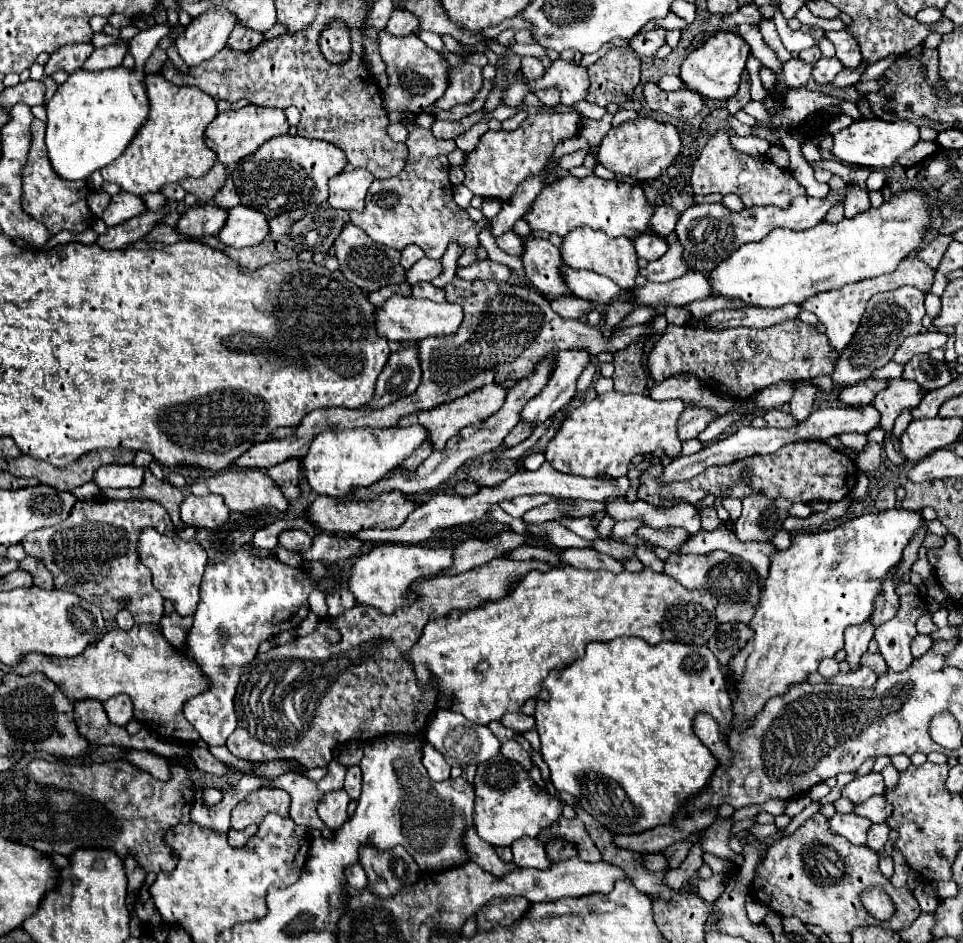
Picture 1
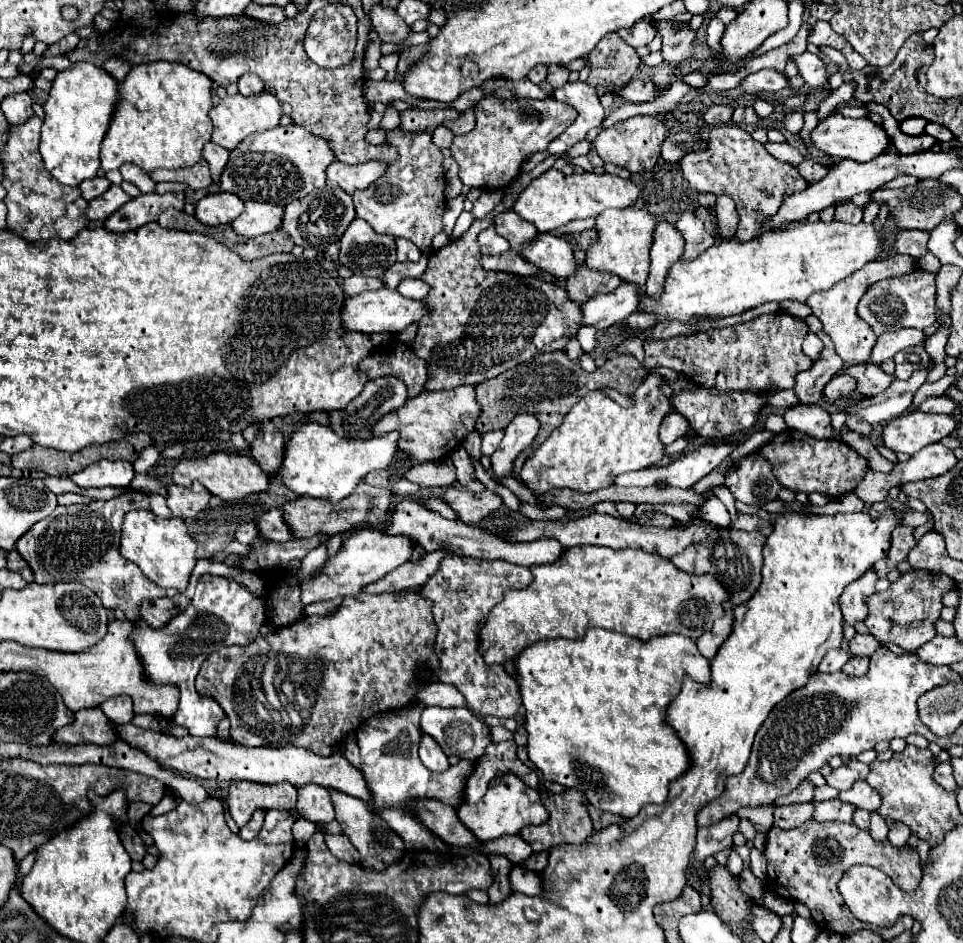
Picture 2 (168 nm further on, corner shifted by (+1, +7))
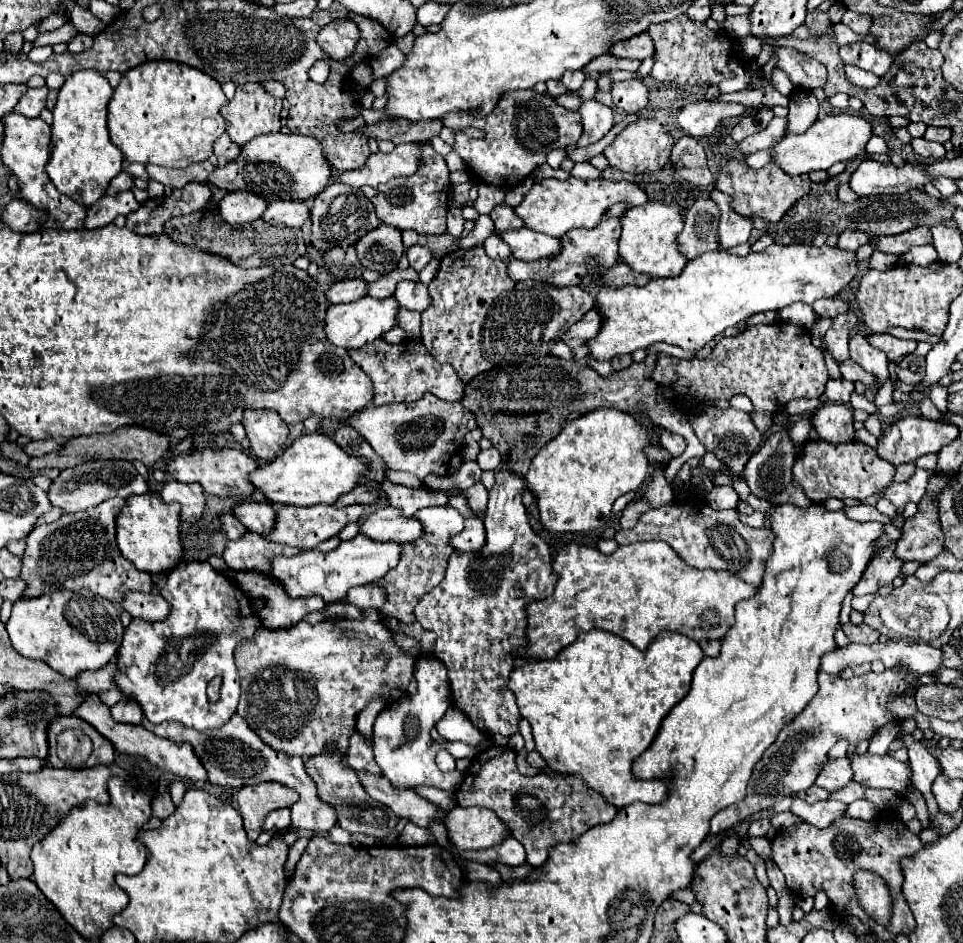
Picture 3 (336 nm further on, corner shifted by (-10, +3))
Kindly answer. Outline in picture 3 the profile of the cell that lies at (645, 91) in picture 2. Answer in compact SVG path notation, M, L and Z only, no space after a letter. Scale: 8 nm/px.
M629 79L629 81L619 81L611 89L613 101L619 109L625 113L639 113L647 107L649 103L649 91L639 79Z

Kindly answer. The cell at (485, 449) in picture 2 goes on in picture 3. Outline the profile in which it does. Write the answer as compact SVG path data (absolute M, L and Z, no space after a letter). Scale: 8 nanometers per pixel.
M495 447L485 449L485 451L479 453L477 463L479 463L479 467L481 467L483 471L485 471L485 469L497 469L497 467L501 465L501 453L499 453Z

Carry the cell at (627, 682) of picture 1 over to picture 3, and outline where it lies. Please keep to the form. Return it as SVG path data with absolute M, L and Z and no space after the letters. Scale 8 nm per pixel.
M603 629L579 633L579 637L561 649L555 659L529 661L511 671L507 687L513 689L521 715L531 723L537 751L547 767L561 775L577 775L597 791L607 803L625 807L635 801L661 803L669 795L667 779L641 781L631 773L633 761L643 755L657 737L661 721L687 695L693 669L705 657L697 641L681 633L661 633L645 651Z

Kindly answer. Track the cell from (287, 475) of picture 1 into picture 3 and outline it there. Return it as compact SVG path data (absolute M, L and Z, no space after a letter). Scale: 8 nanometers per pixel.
M247 411L243 417L243 427L251 441L253 453L261 461L273 461L279 457L289 429L275 411Z

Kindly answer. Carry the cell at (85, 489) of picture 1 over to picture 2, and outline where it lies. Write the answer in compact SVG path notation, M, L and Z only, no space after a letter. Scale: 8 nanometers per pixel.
M46 477L44 479L44 483L48 485L48 489L52 491L52 493L56 493L56 495L60 495L60 493L82 493L82 495L88 495L88 491L90 489L78 489L70 479L56 479L56 477Z

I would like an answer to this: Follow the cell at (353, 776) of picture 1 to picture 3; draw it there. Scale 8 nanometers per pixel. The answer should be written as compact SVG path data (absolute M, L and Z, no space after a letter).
M371 701L371 705L367 705L367 709L363 709L357 717L357 733L365 739L371 741L373 739L373 721L377 717L377 713L385 707L385 701Z

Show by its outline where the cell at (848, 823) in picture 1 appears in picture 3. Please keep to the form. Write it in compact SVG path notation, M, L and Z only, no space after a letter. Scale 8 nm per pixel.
M795 799L791 805L791 811L799 815L803 821L823 829L823 827L829 827L835 819L843 817L847 813L847 805L841 801L819 801L813 805L807 805L805 801Z

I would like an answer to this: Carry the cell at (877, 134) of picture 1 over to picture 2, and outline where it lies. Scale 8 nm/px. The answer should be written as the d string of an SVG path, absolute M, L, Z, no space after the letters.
M832 113L824 121L816 125L816 129L810 133L810 141L816 149L822 153L834 157L834 159L854 159L854 161L870 161L872 157L880 155L886 145L890 143L890 137L886 135L884 127L872 123L870 119L852 119L844 117L840 113Z

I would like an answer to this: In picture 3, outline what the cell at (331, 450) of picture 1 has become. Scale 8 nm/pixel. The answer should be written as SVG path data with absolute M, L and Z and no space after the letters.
M315 431L297 437L275 461L259 465L251 473L251 483L255 483L271 503L293 507L313 507L319 503L333 505L341 495L359 485L359 479L367 475L367 469L371 469L369 459L347 455L329 435Z

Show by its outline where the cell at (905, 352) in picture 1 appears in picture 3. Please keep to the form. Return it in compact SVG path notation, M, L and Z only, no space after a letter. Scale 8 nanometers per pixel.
M883 333L883 335L871 335L871 345L879 347L889 359L901 359L901 357L915 351L917 341L913 341L913 339L897 339L893 335Z

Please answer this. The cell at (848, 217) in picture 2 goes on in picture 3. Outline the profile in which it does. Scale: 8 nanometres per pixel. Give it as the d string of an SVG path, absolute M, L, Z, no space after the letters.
M845 229L839 237L839 247L841 249L851 249L851 251L857 251L861 245L865 245L869 241L869 233L863 233L859 229Z

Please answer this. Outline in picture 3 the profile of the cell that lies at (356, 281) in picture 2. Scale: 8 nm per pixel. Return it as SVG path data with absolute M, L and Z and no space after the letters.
M363 279L337 281L327 289L327 299L331 303L351 303L363 295L367 295L367 283Z

